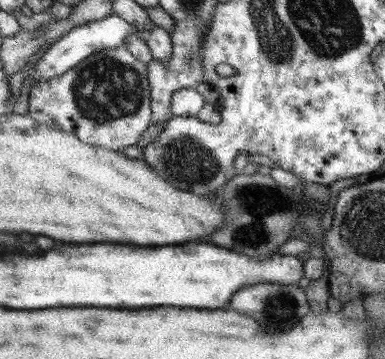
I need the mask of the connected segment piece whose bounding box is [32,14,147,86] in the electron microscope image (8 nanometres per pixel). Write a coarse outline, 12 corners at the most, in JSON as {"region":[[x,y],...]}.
{"region":[[116,14],[80,25],[54,42],[35,65],[33,86],[62,76],[131,34]]}

